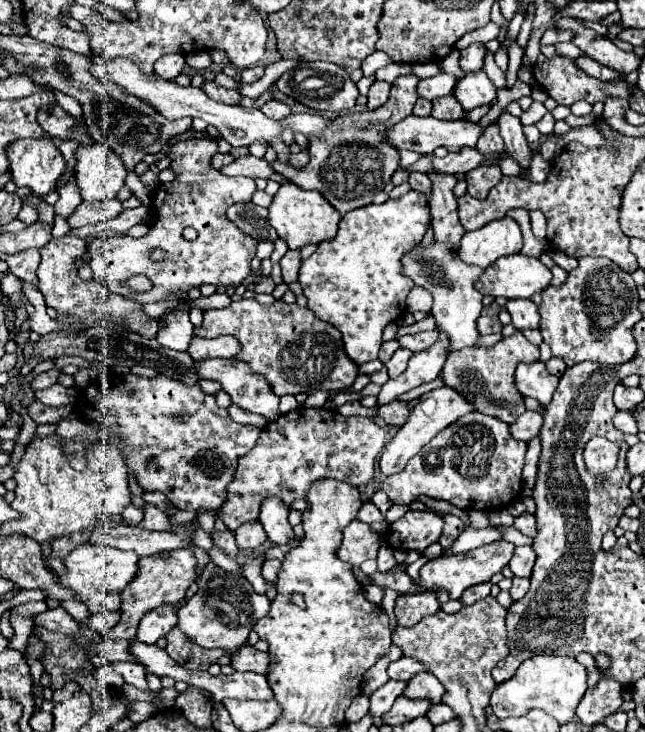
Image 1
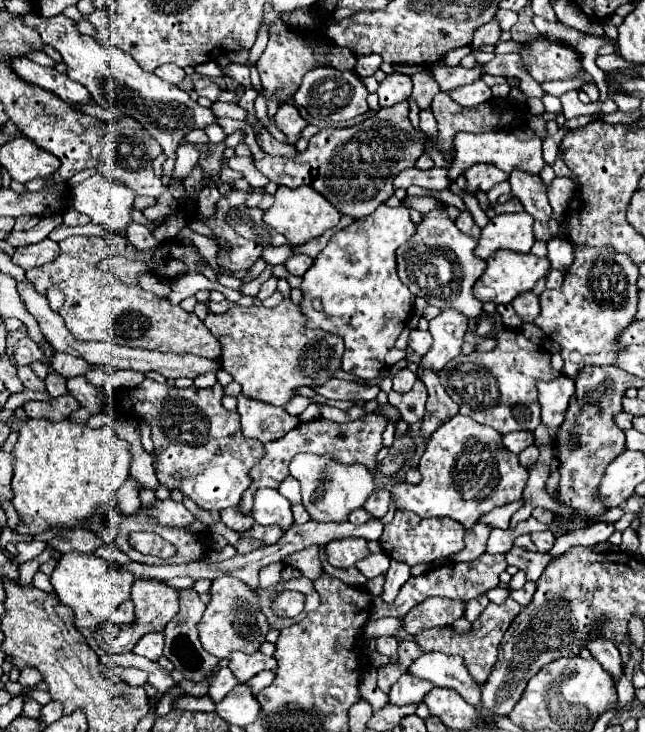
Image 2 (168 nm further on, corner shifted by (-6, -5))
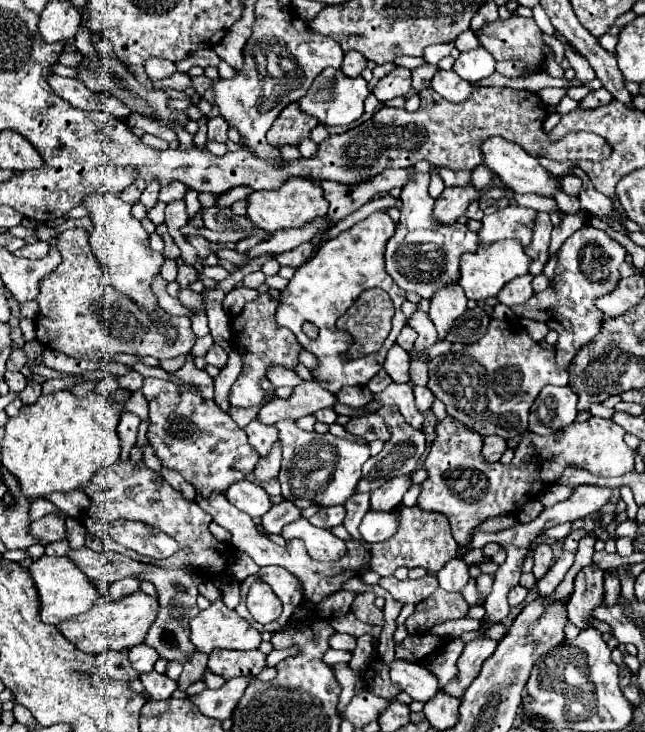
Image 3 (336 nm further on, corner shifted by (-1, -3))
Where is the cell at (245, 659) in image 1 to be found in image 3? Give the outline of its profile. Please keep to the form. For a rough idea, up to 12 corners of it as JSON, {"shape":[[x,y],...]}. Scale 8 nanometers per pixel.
{"shape":[[212,650],[208,670],[224,680],[258,676],[260,650]]}

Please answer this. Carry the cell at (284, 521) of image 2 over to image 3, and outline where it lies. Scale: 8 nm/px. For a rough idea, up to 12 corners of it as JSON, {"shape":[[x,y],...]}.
{"shape":[[234,482],[224,496],[248,516],[264,516],[272,502],[248,482]]}

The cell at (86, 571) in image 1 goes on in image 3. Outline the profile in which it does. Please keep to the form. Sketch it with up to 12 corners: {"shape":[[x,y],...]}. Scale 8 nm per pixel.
{"shape":[[66,556],[32,562],[40,618],[88,612],[96,586]]}

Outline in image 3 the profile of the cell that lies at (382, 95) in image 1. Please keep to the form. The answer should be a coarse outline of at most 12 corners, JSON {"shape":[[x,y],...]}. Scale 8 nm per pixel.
{"shape":[[396,66],[372,90],[380,102],[406,96],[410,70]]}

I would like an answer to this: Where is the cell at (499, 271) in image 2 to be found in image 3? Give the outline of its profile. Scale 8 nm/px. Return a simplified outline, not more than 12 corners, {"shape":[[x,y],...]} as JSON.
{"shape":[[518,240],[480,244],[460,258],[460,284],[470,300],[498,296],[528,274]]}

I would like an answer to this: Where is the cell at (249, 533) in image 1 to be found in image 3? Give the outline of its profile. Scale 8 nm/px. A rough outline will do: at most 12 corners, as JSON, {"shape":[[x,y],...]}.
{"shape":[[292,500],[272,506],[262,516],[268,534],[300,518],[300,508]]}

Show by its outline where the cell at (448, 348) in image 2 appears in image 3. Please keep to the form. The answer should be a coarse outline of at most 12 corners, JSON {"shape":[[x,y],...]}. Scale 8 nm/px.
{"shape":[[460,282],[430,298],[430,318],[444,338],[466,310]]}

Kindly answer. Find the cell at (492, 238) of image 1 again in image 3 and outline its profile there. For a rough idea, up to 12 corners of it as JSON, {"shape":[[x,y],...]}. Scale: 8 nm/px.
{"shape":[[518,204],[482,218],[480,242],[532,240],[536,212]]}

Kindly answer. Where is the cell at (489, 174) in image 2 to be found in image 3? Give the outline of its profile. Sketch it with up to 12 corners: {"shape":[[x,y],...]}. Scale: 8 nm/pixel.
{"shape":[[472,186],[446,188],[434,204],[438,224],[454,224],[478,198]]}

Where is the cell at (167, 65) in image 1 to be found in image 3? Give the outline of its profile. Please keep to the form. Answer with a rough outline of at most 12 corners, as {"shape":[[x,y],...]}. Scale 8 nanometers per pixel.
{"shape":[[146,60],[150,80],[162,80],[176,72],[174,62]]}

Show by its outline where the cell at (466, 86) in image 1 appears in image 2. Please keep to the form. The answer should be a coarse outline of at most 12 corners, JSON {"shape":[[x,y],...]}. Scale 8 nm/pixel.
{"shape":[[481,80],[461,86],[451,98],[475,108],[493,98]]}

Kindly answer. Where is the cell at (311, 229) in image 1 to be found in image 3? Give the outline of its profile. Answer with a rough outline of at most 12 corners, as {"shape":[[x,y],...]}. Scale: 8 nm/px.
{"shape":[[306,178],[248,196],[248,218],[266,232],[300,228],[328,212]]}

